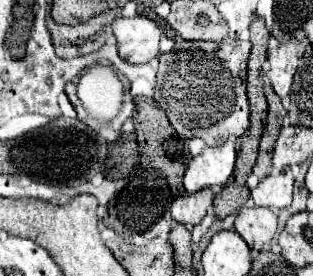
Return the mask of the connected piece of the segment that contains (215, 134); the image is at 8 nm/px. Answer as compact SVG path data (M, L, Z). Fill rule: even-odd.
M199 41L199 47L195 49L179 49L171 53L161 53L159 67L157 67L157 79L153 85L153 95L149 99L155 101L155 105L167 115L169 123L177 131L179 137L185 135L185 139L193 137L197 129L207 129L207 139L219 143L225 143L229 137L239 137L249 129L249 103L247 103L247 91L245 91L245 75L247 75L247 57L251 51L249 41Z

